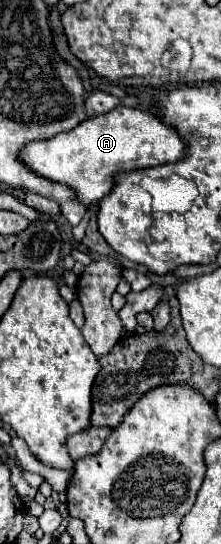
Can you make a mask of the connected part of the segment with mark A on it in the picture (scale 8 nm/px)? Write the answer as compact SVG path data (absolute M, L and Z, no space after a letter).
M118 105L104 115L90 117L72 131L60 133L50 141L34 141L20 151L20 159L34 173L58 183L66 183L76 191L84 205L104 199L120 171L128 173L164 163L176 163L182 161L184 155L186 143L174 131L174 127L162 123L154 113L124 105Z

